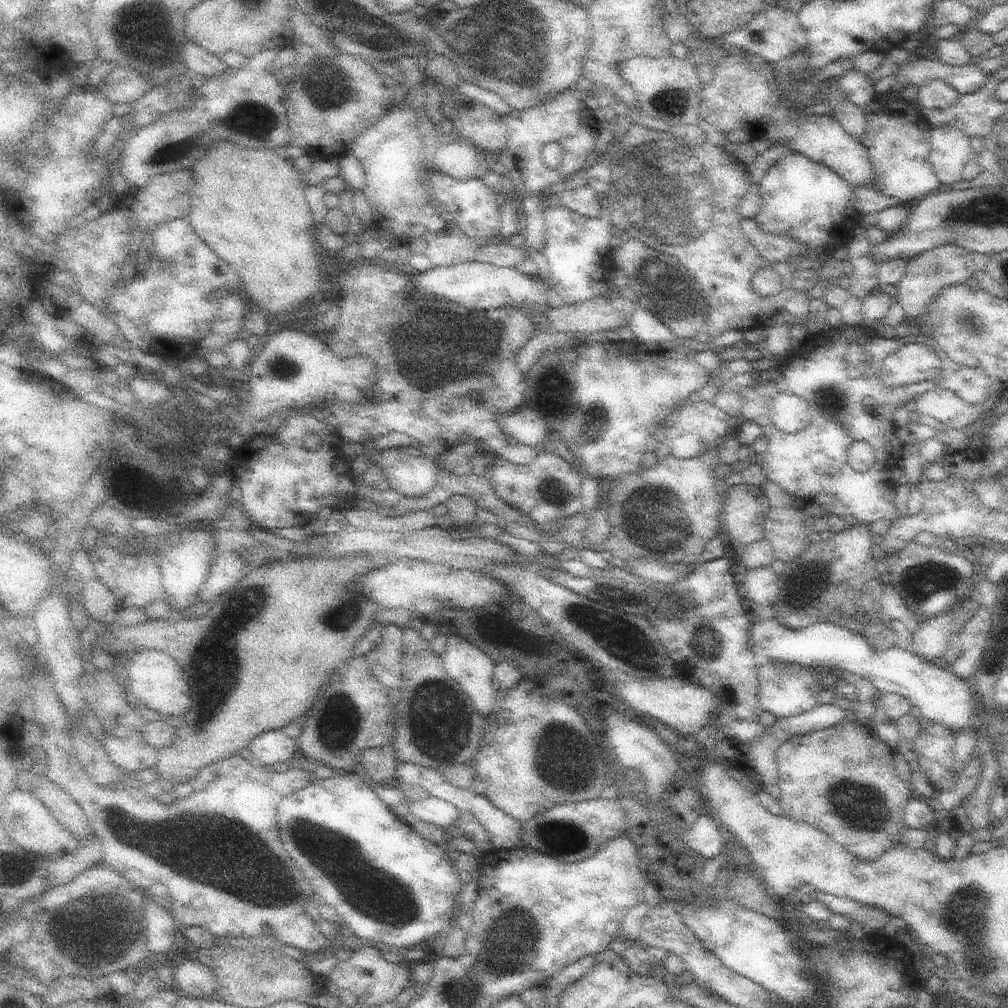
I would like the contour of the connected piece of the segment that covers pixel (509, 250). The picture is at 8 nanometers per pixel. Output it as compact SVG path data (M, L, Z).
M485 242L480 244L477 260L498 267L518 268L524 260L530 258L528 249L527 244L518 248L513 246L511 242L500 245Z

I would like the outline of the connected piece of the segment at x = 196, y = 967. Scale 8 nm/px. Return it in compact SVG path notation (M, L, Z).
M180 957L174 961L174 987L194 999L213 998L218 984L212 968L195 959Z

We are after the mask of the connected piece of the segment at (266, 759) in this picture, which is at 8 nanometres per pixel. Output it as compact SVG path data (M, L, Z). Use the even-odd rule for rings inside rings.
M280 729L254 738L249 749L254 754L254 762L266 768L272 768L276 763L294 765L298 763L301 754L300 744L294 742Z

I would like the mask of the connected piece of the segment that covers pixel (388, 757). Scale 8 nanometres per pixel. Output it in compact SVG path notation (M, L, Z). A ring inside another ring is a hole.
M394 741L384 747L370 748L364 752L361 763L364 765L368 775L376 784L384 787L397 786L397 764Z

